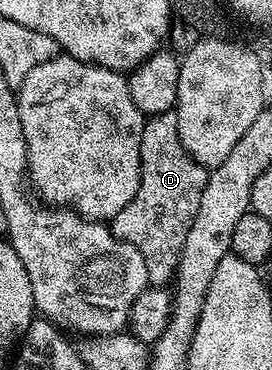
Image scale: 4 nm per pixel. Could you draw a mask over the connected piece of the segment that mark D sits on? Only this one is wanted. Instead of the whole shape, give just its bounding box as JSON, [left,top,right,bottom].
[111,109,209,287]

